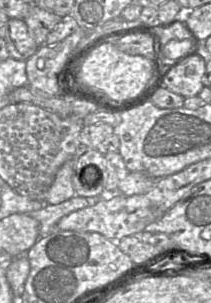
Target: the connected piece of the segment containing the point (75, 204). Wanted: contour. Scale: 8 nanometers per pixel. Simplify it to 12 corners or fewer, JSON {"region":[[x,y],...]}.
{"region":[[118,192],[99,196],[75,195],[57,205],[47,204],[24,214],[40,223],[39,238],[55,231],[62,217],[109,200]]}

